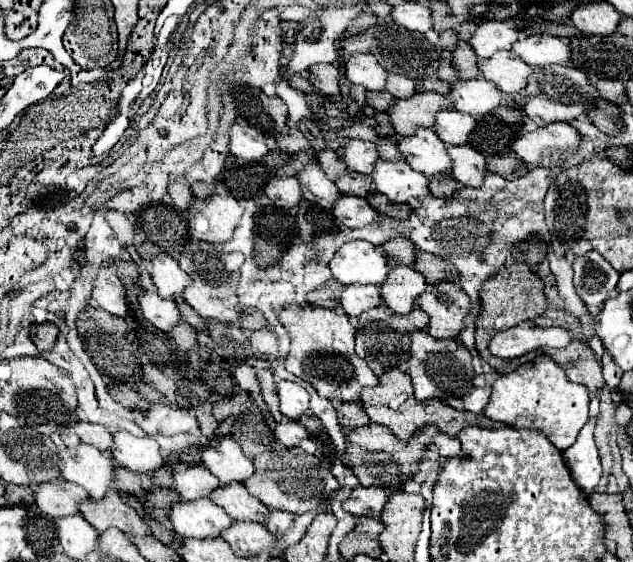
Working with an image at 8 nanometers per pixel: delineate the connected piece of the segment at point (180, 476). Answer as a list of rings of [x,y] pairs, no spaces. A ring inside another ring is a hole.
[[[190,466],[174,472],[174,490],[182,496],[184,502],[194,502],[198,498],[206,498],[212,490],[218,490],[220,480],[206,470],[206,466]]]

